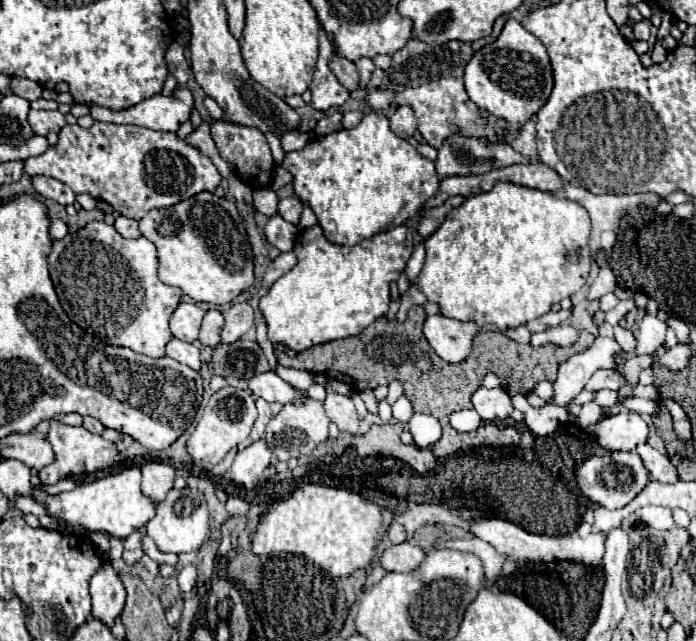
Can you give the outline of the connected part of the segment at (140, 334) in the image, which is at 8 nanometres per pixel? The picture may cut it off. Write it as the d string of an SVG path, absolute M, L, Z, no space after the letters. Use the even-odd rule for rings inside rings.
M94 220L94 222L88 222L84 228L80 228L78 232L68 234L62 240L54 240L54 248L48 258L50 258L50 278L54 282L56 294L62 302L62 308L66 310L66 314L70 314L70 318L78 326L82 326L88 332L92 328L92 334L96 334L98 338L100 338L100 334L106 336L108 344L128 346L134 352L152 356L152 358L164 356L164 346L172 338L168 320L180 302L182 290L160 282L160 278L158 278L158 250L150 240L146 240L144 236L128 240L128 238L120 236L114 226ZM106 296L118 298L118 306L110 304L106 300Z

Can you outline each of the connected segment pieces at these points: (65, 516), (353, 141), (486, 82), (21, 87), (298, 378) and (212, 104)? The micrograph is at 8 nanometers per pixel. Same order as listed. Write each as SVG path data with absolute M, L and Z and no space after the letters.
M126 468L118 472L116 476L106 476L88 484L80 484L72 492L62 492L62 494L48 494L40 488L34 488L32 498L44 506L46 514L62 520L72 526L82 526L90 532L106 532L114 538L128 538L134 530L144 526L150 518L154 518L156 508L154 504L140 492L140 468Z
M368 112L362 122L352 130L336 130L332 134L310 140L302 150L286 154L282 166L292 174L294 194L300 202L308 204L318 218L318 226L332 244L354 246L378 232L392 230L406 220L420 214L422 206L436 194L440 178L436 176L434 162L422 158L414 146L398 138L390 130L390 122L384 114Z
M508 18L500 36L492 44L480 48L466 64L464 86L474 104L504 118L510 122L510 128L516 130L546 104L546 98L552 92L552 68L546 46L520 22Z
M12 78L10 82L10 88L16 96L28 100L28 102L34 102L34 100L40 100L42 98L42 86L32 82L32 80L26 80L26 78Z
M278 366L276 374L278 374L284 382L288 382L294 390L298 390L298 392L306 392L308 386L312 384L312 374L306 372L306 370L292 370L292 368Z
M206 98L204 100L204 106L208 108L208 112L210 112L210 116L214 118L214 120L218 120L218 122L228 122L228 118L226 118L226 112L216 104L216 100L212 100L212 98Z

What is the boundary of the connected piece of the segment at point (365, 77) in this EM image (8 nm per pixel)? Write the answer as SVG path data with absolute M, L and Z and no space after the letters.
M362 58L362 60L358 60L356 66L358 66L358 72L360 72L360 86L366 86L366 82L370 80L370 76L372 76L372 72L374 72L376 66L372 64L370 58Z

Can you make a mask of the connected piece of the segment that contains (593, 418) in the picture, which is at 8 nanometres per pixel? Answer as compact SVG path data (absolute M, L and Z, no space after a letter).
M588 402L588 404L582 406L582 412L580 412L580 416L578 416L578 424L584 428L584 426L588 426L588 424L598 422L600 418L602 418L602 408L596 406L594 402Z

